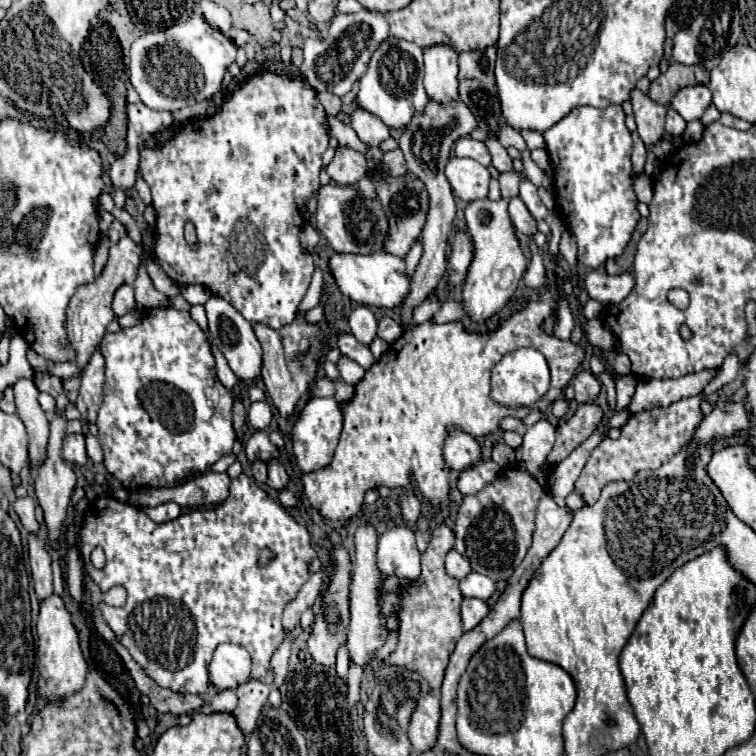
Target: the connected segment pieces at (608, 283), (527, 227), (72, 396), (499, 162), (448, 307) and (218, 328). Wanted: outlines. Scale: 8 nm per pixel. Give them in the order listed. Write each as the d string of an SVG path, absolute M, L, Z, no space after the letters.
M592 270L586 274L586 292L592 300L598 300L604 306L620 304L634 288L634 278L630 272L610 276L600 270Z
M518 196L510 200L508 212L510 212L518 232L522 232L524 236L534 236L536 234L536 220L532 218L532 214L528 212L528 208L524 206L524 202Z
M80 376L66 378L66 380L62 380L62 384L64 384L64 394L66 394L66 398L68 398L70 402L74 402L74 400L76 400L76 394L78 394L78 388L80 388Z
M488 138L488 140L484 140L484 144L486 144L486 148L488 148L490 156L492 156L492 166L494 166L498 172L508 172L508 170L512 170L512 158L508 156L506 148L504 148L498 140Z
M448 300L442 304L440 312L434 314L434 322L452 322L452 320L460 320L464 318L466 312L464 312L464 304L460 300Z
M210 296L204 306L206 306L208 322L210 322L210 332L208 334L210 334L212 342L224 354L224 358L228 360L234 374L240 380L250 384L262 370L262 350L260 350L260 342L254 336L252 324L230 302L224 302L224 298L220 298L220 296Z

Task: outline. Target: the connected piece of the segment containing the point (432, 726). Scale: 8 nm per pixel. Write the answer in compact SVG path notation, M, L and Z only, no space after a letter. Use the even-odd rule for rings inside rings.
M426 692L420 696L416 710L412 712L408 738L416 752L430 750L438 736L438 722L440 722L440 700L436 694Z

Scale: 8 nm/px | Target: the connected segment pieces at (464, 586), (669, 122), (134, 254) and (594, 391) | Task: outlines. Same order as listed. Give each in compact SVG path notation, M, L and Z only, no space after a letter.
M470 572L466 578L460 580L460 592L462 596L468 598L480 598L480 600L488 600L496 590L496 584L478 572Z
M668 108L668 112L666 112L666 124L664 124L664 130L666 130L668 134L676 136L676 134L682 134L682 132L684 132L684 128L686 128L686 122L680 118L680 114L678 114L676 110Z
M122 236L112 248L110 248L110 256L108 262L102 270L100 276L94 278L94 282L84 284L76 290L76 294L70 298L68 310L66 310L66 334L68 334L68 342L74 350L74 364L78 366L78 370L82 370L92 352L98 348L102 336L106 334L106 326L116 318L112 312L112 296L118 290L120 284L132 284L136 280L140 262L142 262L142 246L136 244L130 236Z
M588 370L576 372L576 376L572 378L572 386L574 386L574 392L576 392L576 402L578 404L592 402L598 396L598 392L600 392L598 378L592 372L588 372Z

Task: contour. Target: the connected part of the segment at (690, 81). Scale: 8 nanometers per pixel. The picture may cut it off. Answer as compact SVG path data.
M672 62L670 68L660 74L656 80L650 82L650 90L648 90L648 96L652 100L656 100L658 104L664 104L668 106L672 96L684 88L684 86L694 86L698 84L696 78L694 78L694 66L684 66L680 62Z

